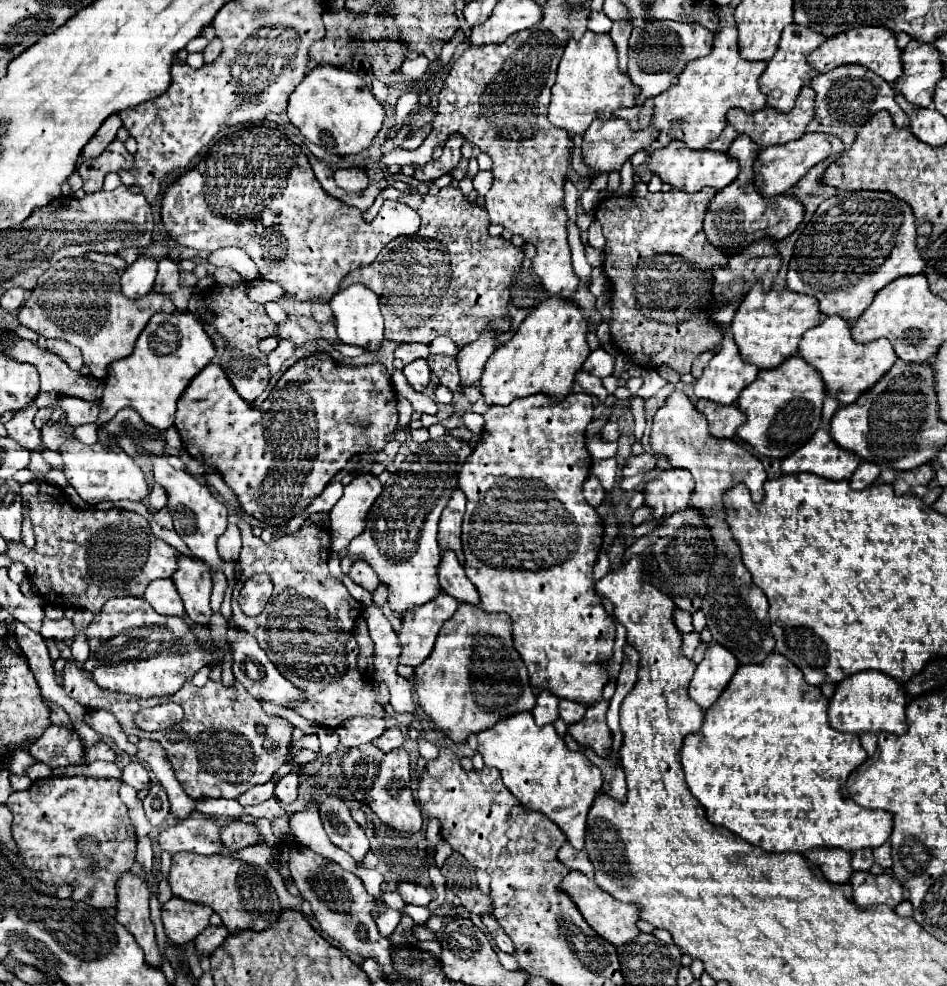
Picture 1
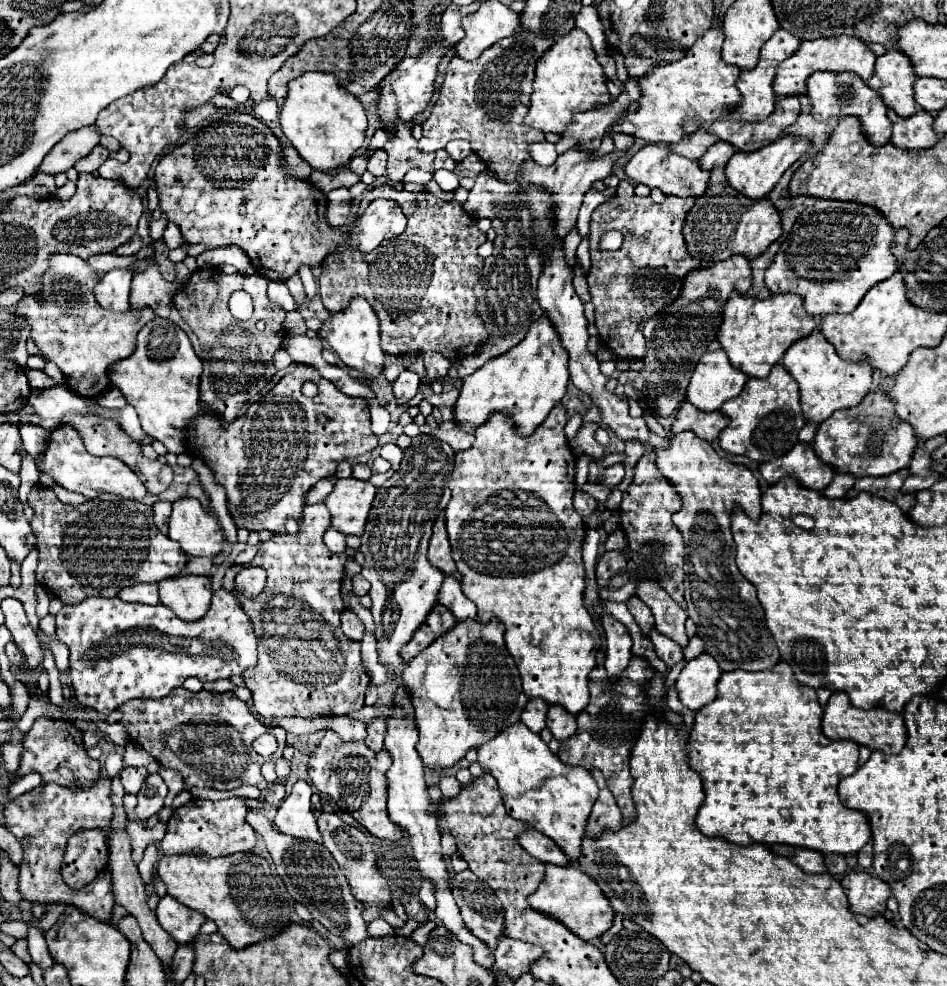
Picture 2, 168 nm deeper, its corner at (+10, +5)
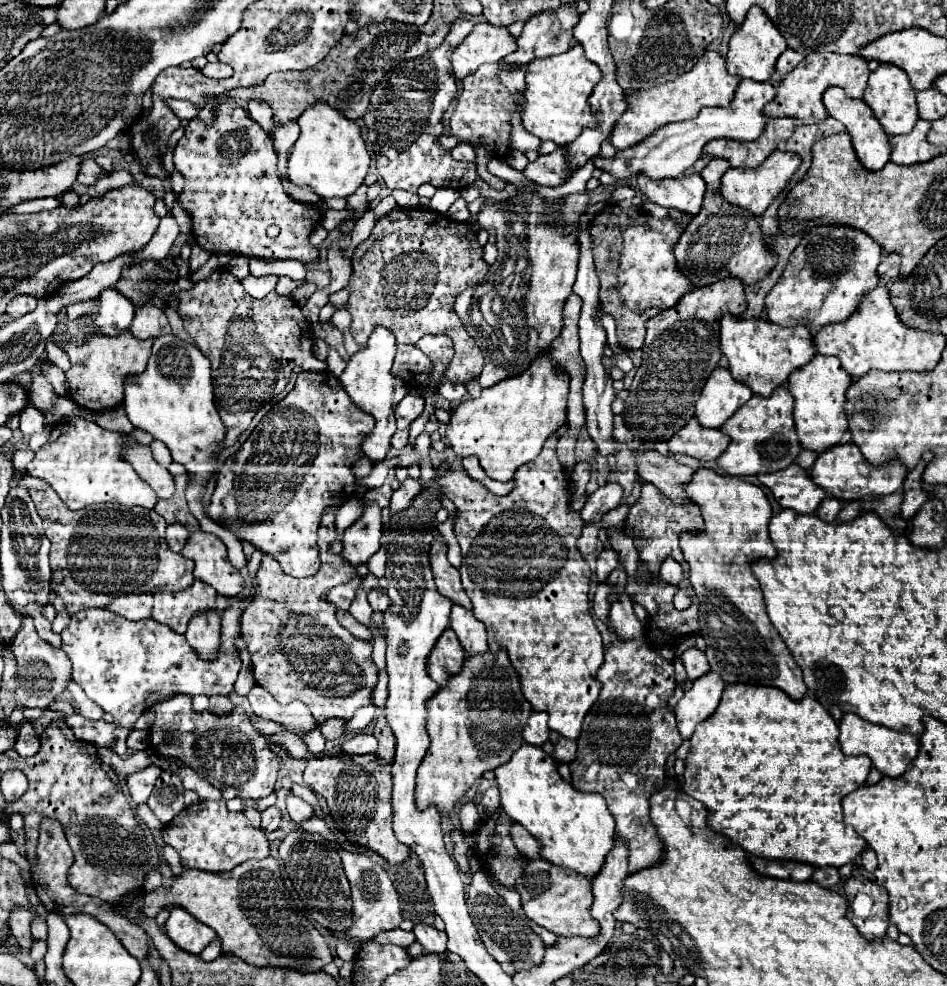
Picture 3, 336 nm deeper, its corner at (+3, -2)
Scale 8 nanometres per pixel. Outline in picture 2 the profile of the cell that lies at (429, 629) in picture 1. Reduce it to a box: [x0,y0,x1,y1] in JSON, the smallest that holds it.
[402,604,456,662]

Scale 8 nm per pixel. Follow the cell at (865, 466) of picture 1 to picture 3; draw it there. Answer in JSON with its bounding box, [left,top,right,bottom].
[817,497,843,521]

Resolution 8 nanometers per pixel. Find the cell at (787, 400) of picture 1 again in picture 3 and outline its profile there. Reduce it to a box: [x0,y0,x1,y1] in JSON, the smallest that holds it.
[717,385,801,475]

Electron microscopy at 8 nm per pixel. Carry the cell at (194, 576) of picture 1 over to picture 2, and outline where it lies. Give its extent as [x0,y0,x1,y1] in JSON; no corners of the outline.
[158,576,212,620]

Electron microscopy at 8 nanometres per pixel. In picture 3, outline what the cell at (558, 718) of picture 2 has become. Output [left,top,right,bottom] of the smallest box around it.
[549,731,577,763]

